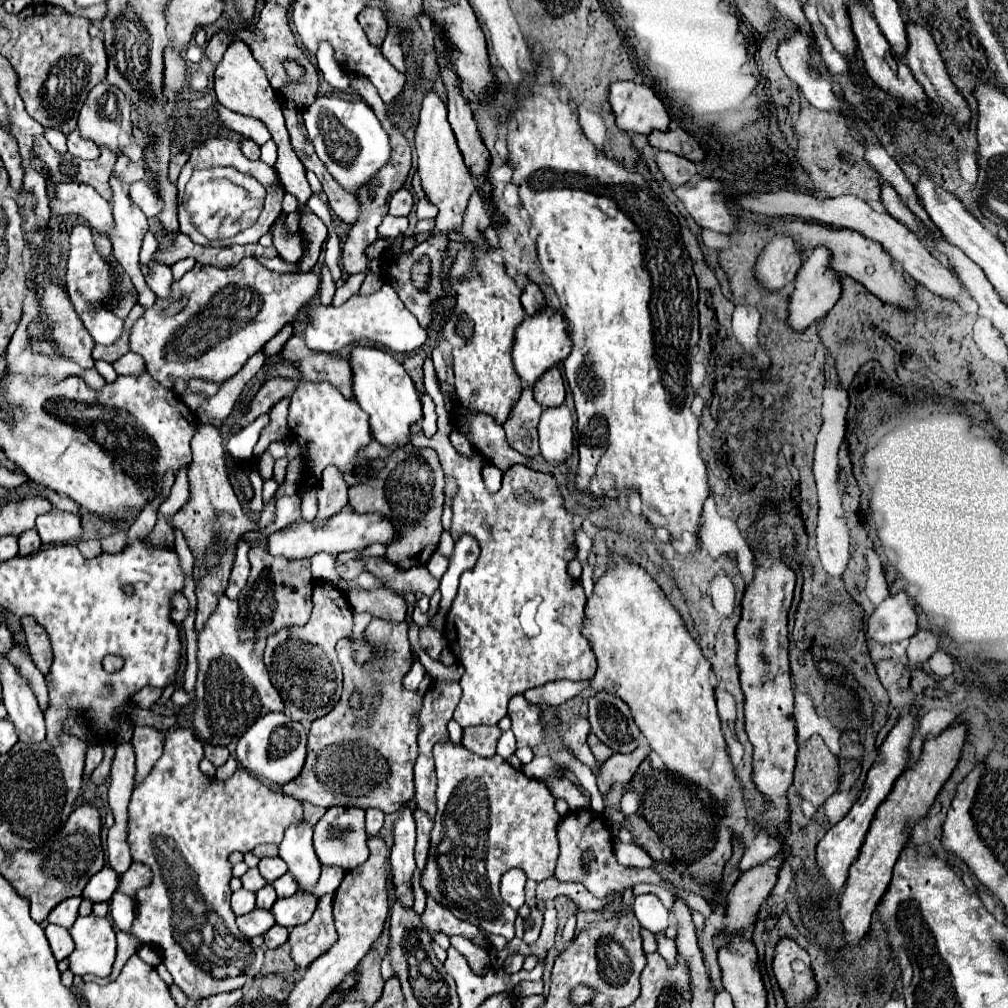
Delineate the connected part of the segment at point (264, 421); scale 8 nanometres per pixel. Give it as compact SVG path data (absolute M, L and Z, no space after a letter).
M260 415L254 423L250 423L248 427L236 431L228 443L226 443L226 451L234 457L234 459L244 459L252 455L252 449L256 445L256 439L260 435L260 431L268 425L268 415Z

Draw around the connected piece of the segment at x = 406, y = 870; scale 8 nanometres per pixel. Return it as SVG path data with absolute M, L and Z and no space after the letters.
M402 807L398 819L394 821L392 835L394 843L390 849L390 861L392 861L392 875L396 879L396 895L404 903L404 907L414 905L414 893L410 887L412 873L416 869L414 863L414 819L412 819L412 809Z

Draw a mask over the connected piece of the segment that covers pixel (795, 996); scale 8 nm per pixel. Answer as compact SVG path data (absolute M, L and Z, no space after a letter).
M784 937L778 941L772 969L780 989L786 995L788 1007L806 1003L814 997L816 981L812 977L810 957L792 937Z

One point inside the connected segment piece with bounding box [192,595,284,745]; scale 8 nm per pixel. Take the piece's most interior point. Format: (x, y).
(233, 689)

